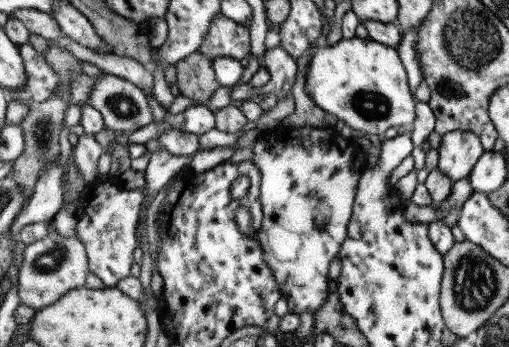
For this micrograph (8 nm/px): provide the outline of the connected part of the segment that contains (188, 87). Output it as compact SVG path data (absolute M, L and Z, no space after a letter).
M195 52L176 63L176 82L183 96L206 105L219 84L214 63L207 54Z

